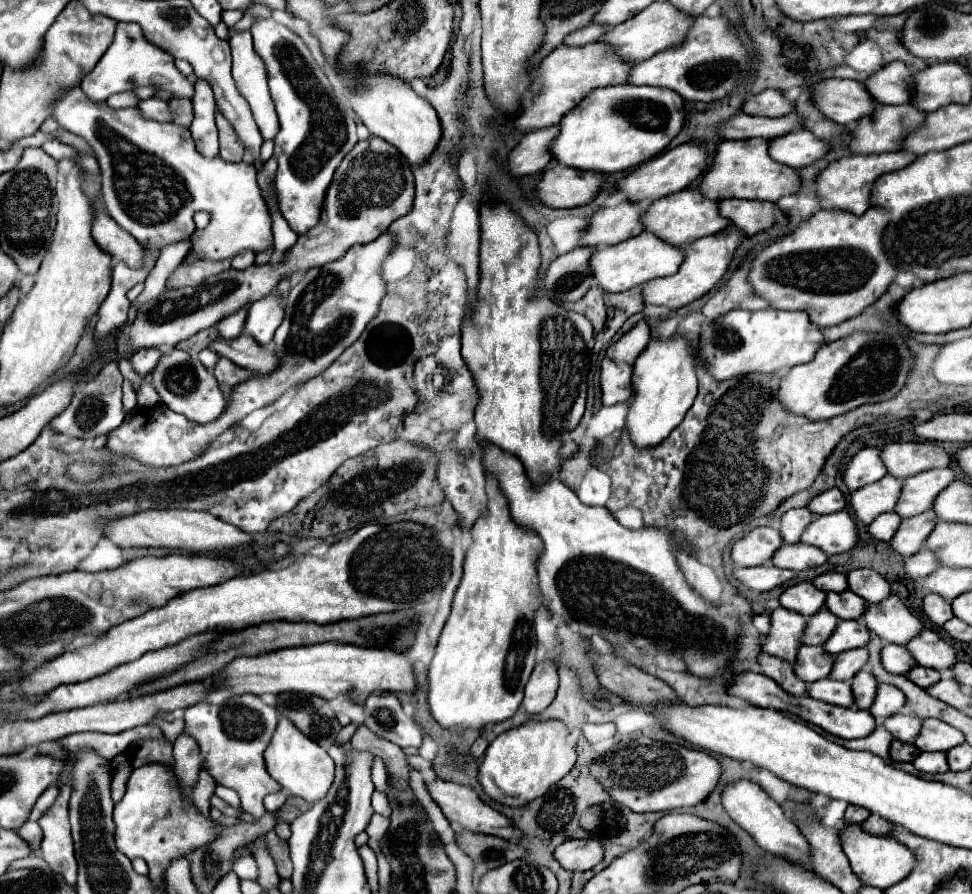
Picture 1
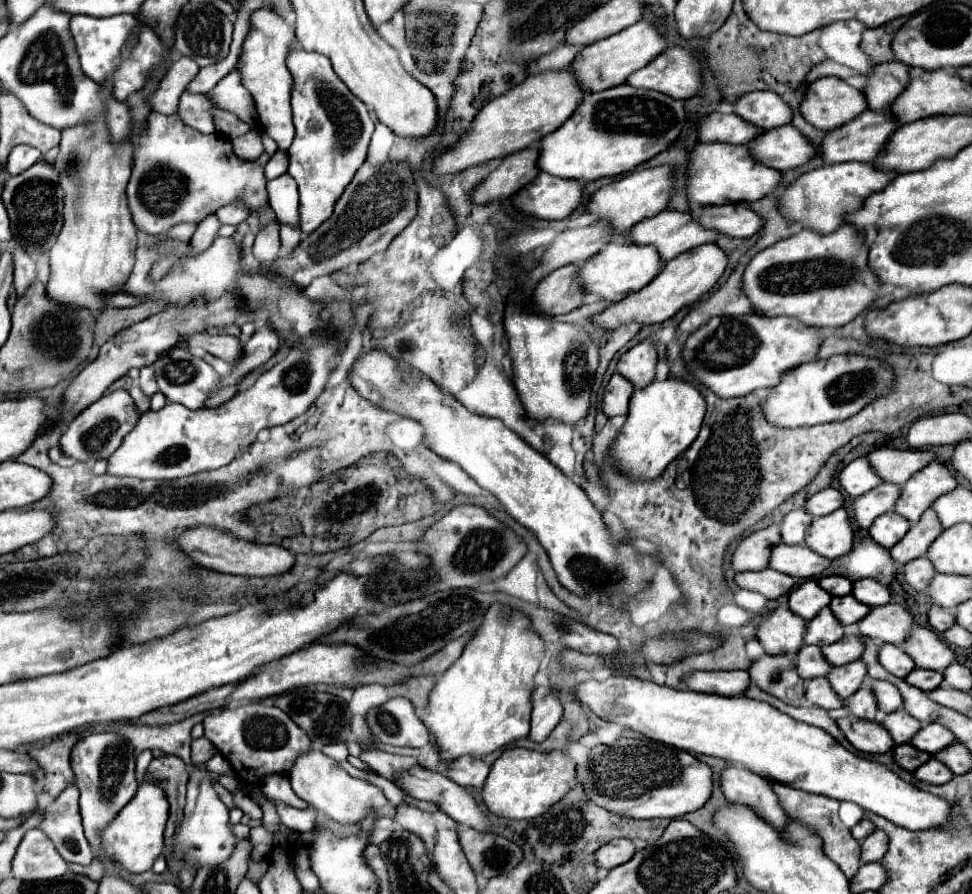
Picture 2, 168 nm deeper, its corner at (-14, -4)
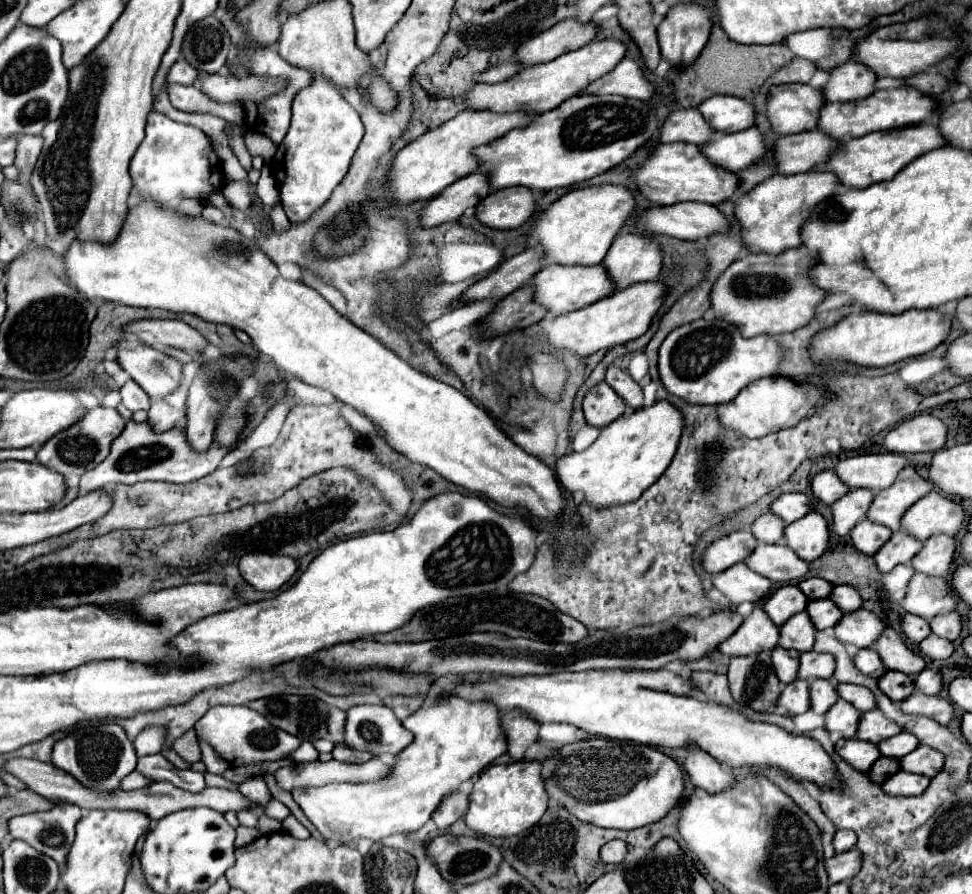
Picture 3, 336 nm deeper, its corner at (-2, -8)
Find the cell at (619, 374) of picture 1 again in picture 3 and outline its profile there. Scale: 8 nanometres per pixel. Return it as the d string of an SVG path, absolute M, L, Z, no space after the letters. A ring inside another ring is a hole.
M605 382L593 386L583 398L583 412L589 426L603 428L613 420L617 420L619 416L623 416L625 410L627 410L625 402Z

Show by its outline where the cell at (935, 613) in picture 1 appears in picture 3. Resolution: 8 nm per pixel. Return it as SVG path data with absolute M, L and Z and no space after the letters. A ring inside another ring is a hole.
M905 614L903 620L901 620L901 630L903 634L907 636L907 640L911 642L917 642L927 638L931 634L931 628L929 628L929 622L925 618L919 618L915 614Z

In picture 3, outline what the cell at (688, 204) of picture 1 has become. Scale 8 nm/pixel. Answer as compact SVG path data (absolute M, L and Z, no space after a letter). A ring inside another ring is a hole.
M619 234L601 262L613 280L613 292L659 276L661 248L639 234Z

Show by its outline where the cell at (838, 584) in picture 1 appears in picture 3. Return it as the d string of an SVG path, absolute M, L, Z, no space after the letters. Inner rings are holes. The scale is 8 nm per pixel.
M807 578L807 580L801 580L797 586L809 600L827 598L831 594L831 590L833 590L833 584L829 584L823 578Z

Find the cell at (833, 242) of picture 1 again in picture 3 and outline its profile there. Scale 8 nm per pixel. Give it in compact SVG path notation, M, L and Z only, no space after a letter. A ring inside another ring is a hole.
M803 246L783 252L783 256L747 254L745 258L733 262L713 284L709 296L715 318L735 324L747 338L793 332L809 324L815 316L813 308L827 296L811 282L811 264L815 264L815 256L803 250Z

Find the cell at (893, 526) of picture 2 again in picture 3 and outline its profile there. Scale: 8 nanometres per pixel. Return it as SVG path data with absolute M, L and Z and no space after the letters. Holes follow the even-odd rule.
M863 520L859 524L855 524L855 528L851 530L851 542L853 546L863 552L873 556L887 540L891 538L891 530L887 526Z

